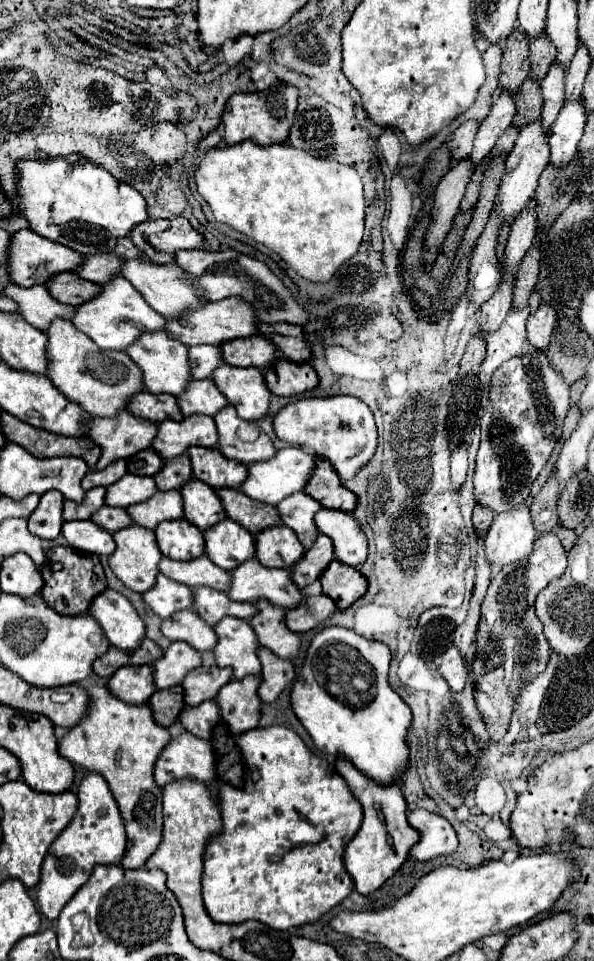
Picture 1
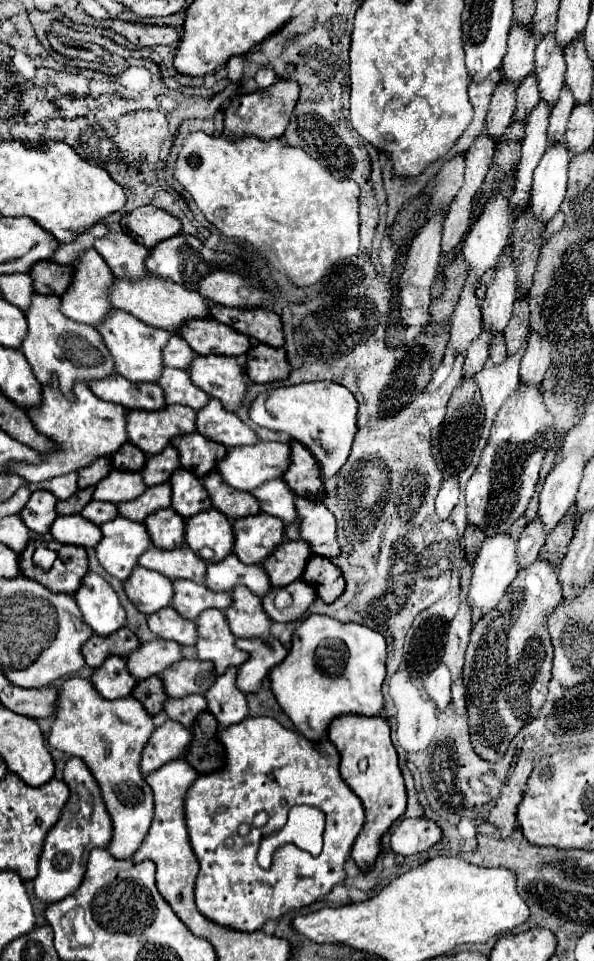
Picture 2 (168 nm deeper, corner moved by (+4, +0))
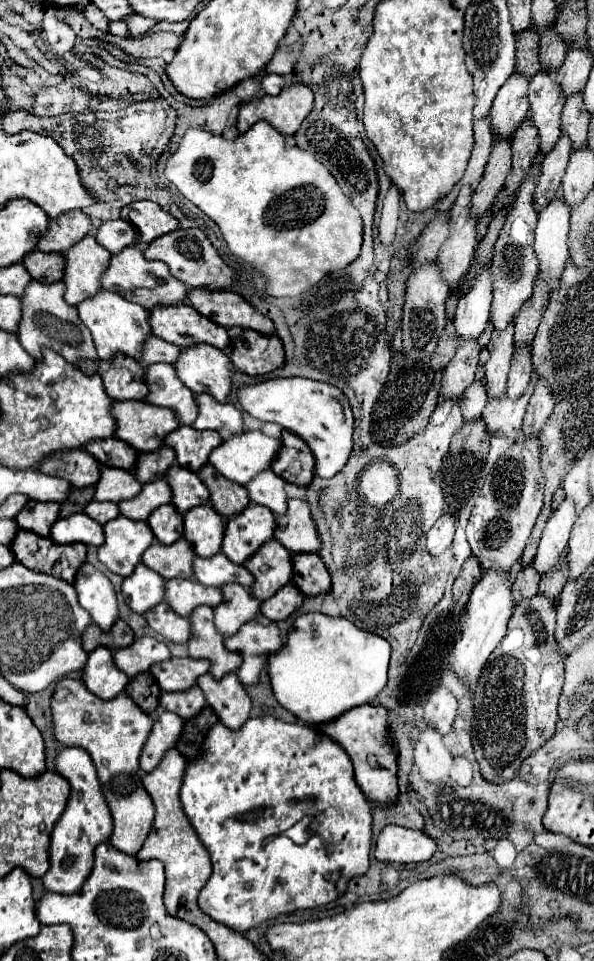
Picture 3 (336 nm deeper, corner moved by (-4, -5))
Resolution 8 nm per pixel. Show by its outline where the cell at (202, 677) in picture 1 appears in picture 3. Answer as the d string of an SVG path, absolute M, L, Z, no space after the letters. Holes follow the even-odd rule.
M173 657L169 661L153 665L149 673L153 673L157 685L163 691L181 691L195 685L199 675L209 671L207 659L191 659L191 657Z

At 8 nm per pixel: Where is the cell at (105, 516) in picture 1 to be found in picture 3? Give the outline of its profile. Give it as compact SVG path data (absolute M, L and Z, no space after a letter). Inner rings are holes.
M91 501L91 503L85 507L85 513L87 513L91 519L95 519L97 523L105 525L107 521L119 517L119 507L117 507L115 503L109 503L109 501L107 501L107 503Z

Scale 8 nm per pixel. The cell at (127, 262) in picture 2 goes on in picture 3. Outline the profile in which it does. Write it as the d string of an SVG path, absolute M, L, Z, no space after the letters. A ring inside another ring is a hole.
M115 219L115 221L103 221L97 235L95 235L97 243L103 245L109 253L119 253L123 247L133 245L135 243L135 231L133 227L123 221L123 219Z

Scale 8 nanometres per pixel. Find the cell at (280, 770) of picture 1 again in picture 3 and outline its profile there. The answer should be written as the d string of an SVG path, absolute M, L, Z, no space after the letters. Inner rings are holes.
M257 717L245 721L241 729L231 731L225 725L215 723L205 735L205 753L201 753L197 761L187 761L181 803L213 861L213 873L199 893L199 907L211 919L233 931L247 931L267 919L297 909L327 905L347 891L347 883L353 877L365 875L369 869L373 835L371 803L357 787L353 765L345 749L309 725L285 723L275 717ZM305 815L311 815L313 821L309 825L311 835L303 845L279 835ZM259 817L265 817L265 821L259 821ZM269 835L277 836L263 845ZM325 843L335 847L331 855L327 855Z

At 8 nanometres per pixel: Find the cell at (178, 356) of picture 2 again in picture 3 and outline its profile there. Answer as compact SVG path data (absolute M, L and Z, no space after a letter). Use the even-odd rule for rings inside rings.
M149 337L149 341L145 343L145 357L141 357L143 365L151 365L151 363L175 363L175 359L179 357L177 345L161 341L159 337Z

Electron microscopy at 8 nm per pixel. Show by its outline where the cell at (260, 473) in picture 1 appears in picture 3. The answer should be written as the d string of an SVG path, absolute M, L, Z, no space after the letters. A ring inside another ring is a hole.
M243 431L241 435L229 437L229 439L223 441L223 445L219 445L217 449L213 449L211 455L209 455L209 463L221 475L225 475L229 481L235 481L239 485L245 485L257 473L269 469L269 465L275 459L279 447L281 447L281 441L279 439L273 439L269 435L263 435L261 431Z

